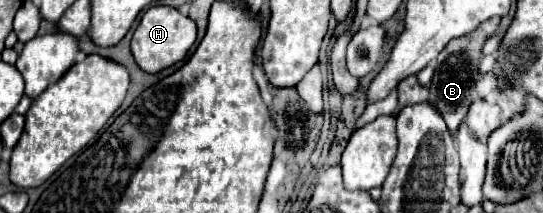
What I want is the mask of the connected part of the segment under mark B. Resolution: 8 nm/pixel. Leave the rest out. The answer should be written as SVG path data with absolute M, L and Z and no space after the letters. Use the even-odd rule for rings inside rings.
M488 19L486 23L482 23L482 27L478 27L478 31L474 31L474 35L466 35L462 39L452 39L436 59L436 71L434 71L432 83L428 87L428 93L430 93L428 103L434 105L438 109L438 113L444 117L446 127L450 129L452 137L456 135L460 123L466 119L468 107L476 99L474 81L478 77L478 63L482 57L482 45L496 31L498 23L500 23L500 19Z

